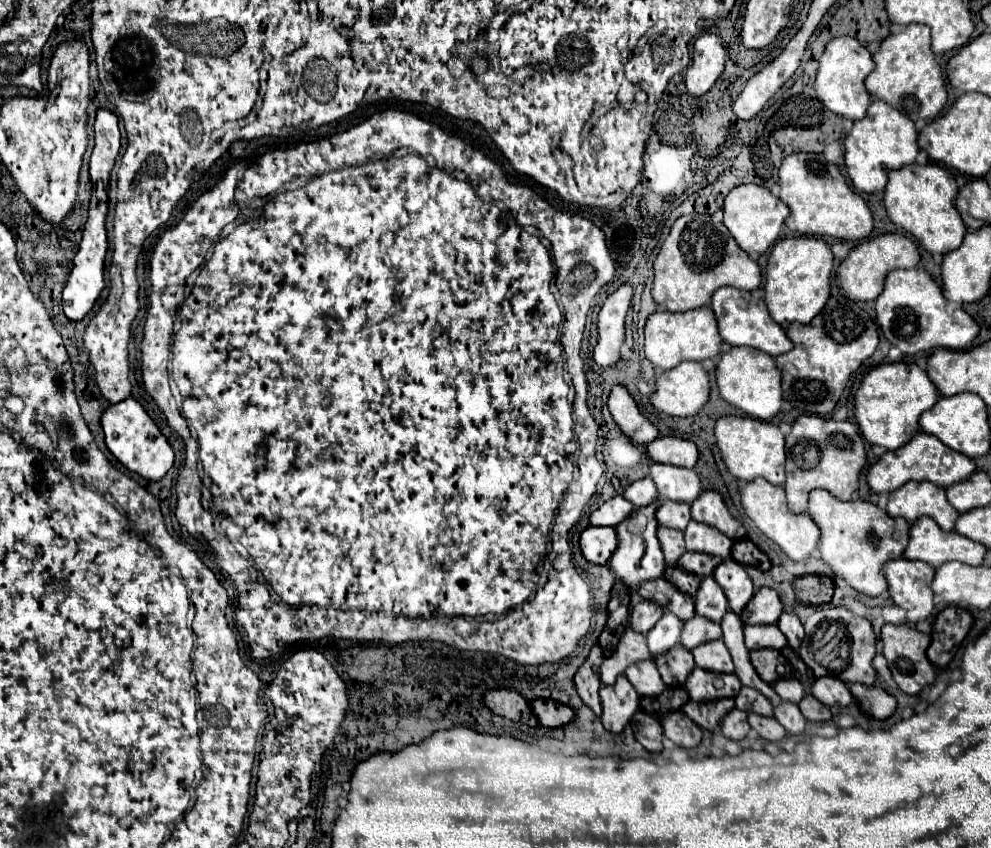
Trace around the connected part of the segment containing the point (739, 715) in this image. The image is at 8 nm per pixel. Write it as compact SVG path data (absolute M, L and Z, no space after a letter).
M736 708L730 710L722 722L720 722L720 728L722 728L722 734L732 738L732 740L742 740L748 730L750 730L750 724L748 724L748 714L746 712L738 712Z

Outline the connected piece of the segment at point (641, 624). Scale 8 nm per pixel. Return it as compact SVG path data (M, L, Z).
M640 600L630 612L630 624L636 632L646 634L664 614L664 608L658 608L652 600Z

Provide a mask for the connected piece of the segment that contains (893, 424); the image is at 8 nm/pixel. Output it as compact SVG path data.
M892 362L876 366L856 392L856 422L868 444L878 444L888 450L896 450L908 444L918 432L918 418L930 410L940 398L938 388L928 374L914 362Z

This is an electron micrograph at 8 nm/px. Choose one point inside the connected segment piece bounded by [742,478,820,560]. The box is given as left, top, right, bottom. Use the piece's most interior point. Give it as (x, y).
(765, 504)

